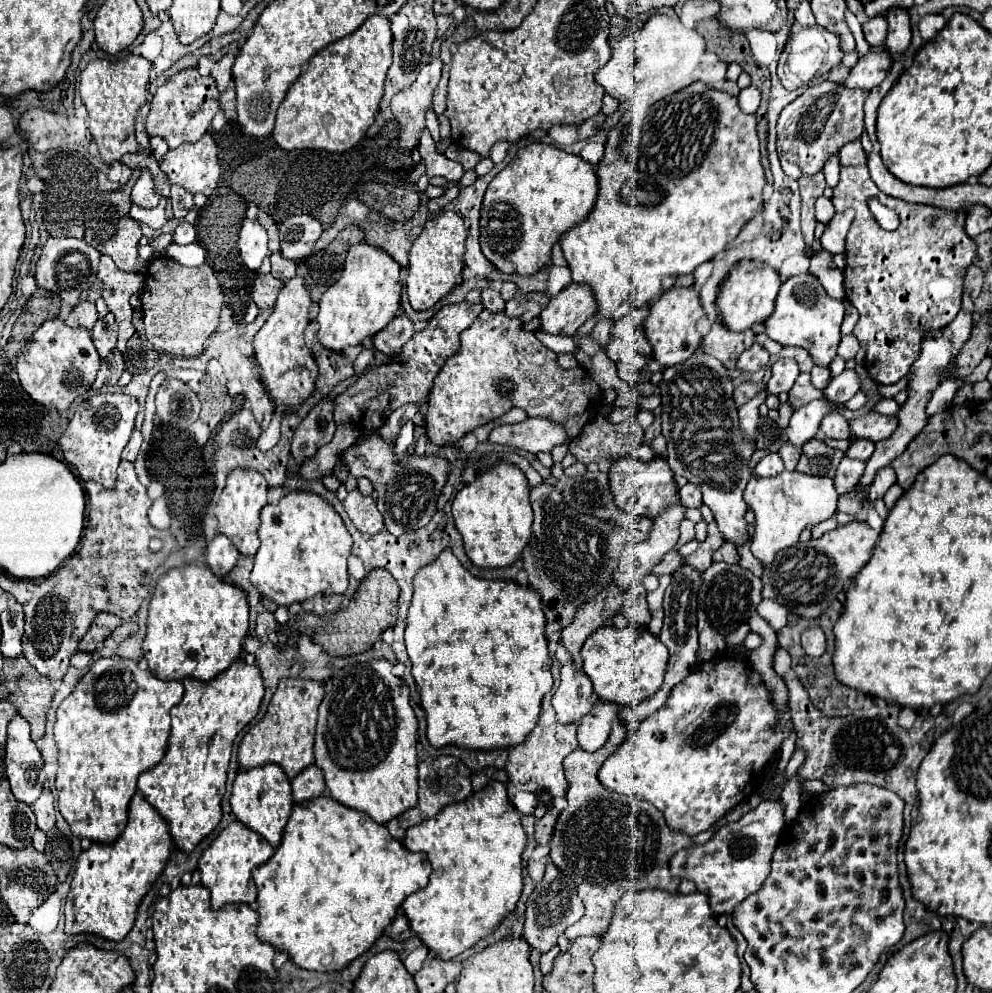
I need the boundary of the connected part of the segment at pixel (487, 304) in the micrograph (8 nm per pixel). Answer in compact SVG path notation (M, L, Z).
M496 288L482 290L482 304L488 312L504 312L506 302L500 298L500 292Z

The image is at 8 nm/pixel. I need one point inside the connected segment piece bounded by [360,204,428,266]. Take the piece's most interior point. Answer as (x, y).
(395, 235)

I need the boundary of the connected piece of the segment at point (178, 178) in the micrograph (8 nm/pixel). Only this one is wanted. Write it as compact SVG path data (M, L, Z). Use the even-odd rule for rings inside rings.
M210 134L202 136L196 144L170 148L158 166L170 184L182 186L192 194L210 196L220 180L218 148Z

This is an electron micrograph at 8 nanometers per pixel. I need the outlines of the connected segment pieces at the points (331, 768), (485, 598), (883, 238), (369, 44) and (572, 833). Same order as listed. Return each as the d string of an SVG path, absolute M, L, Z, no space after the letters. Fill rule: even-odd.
M388 660L356 664L330 678L324 690L326 696L320 704L316 726L316 766L324 772L330 796L344 806L366 812L378 824L386 824L398 814L414 808L418 804L418 722L408 700L408 686L392 674L392 664Z
M450 550L442 552L442 556L438 556L438 560L434 560L434 564L428 564L418 572L418 576L414 578L414 598L412 598L412 604L408 610L406 648L408 648L410 662L412 662L412 676L416 680L418 690L420 690L422 708L426 710L426 722L428 722L426 736L434 748L458 746L458 748L466 748L466 750L486 750L488 752L488 750L518 746L528 738L528 734L538 724L542 698L552 688L552 674L550 674L552 658L550 658L548 648L546 648L544 626L546 626L546 618L542 616L542 604L538 600L538 592L534 592L532 588L524 588L520 584L514 584L514 582L478 580L458 562L458 558Z
M840 166L840 182L834 188L832 204L836 212L850 208L856 212L846 236L844 288L846 300L860 314L854 334L866 348L864 368L876 382L896 384L918 358L922 332L944 328L960 312L964 274L972 264L976 244L964 232L966 216L942 212L942 208L930 208L928 204L890 200L874 188L866 166ZM872 196L898 212L900 226L896 230L882 230L872 218L868 208Z
M370 16L356 32L318 52L308 62L306 72L302 72L300 78L290 86L276 114L276 126L272 132L276 144L286 152L302 148L346 152L354 148L374 122L390 64L390 20Z
M614 722L610 738L602 750L590 754L578 748L564 760L568 808L558 816L554 838L550 842L550 858L560 872L568 874L572 880L580 880L576 890L586 908L586 914L566 930L568 938L604 936L614 914L614 906L626 892L648 888L660 888L670 894L678 892L680 880L670 874L668 860L678 850L692 846L690 836L678 836L666 828L662 814L658 814L652 804L614 794L598 784L598 768L624 742L626 732L626 724Z

